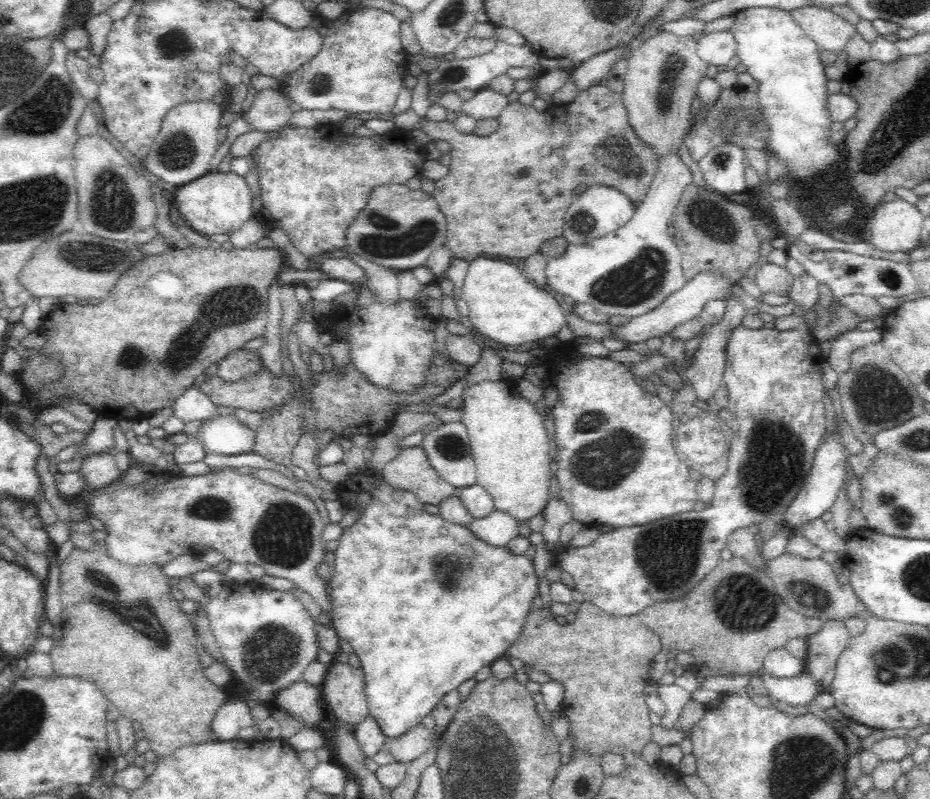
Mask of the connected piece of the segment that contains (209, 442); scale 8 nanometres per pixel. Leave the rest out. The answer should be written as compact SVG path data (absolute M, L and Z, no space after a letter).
M220 414L202 421L196 439L204 445L206 452L234 456L254 448L256 433L236 419L234 414Z

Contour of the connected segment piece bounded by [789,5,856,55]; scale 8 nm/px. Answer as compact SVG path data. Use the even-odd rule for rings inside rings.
M808 5L790 10L789 14L821 52L834 52L838 55L856 34L855 26L834 14L830 8L824 10Z

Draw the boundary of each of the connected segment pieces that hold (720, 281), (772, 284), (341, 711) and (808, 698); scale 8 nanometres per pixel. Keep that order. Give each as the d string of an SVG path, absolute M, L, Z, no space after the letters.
M700 272L692 280L688 280L685 286L676 293L670 294L660 306L654 310L643 314L642 316L632 317L626 324L613 328L614 340L623 340L623 342L642 342L650 337L661 337L669 333L676 325L690 320L692 317L698 317L700 311L709 300L725 299L731 292L733 283L713 272Z
M766 262L757 268L754 280L762 294L785 296L791 292L795 277L786 267Z
M333 661L328 665L320 686L322 697L334 712L336 722L342 721L353 728L369 715L362 668L354 668L348 663Z
M805 668L794 678L774 679L768 673L763 673L761 677L769 696L790 706L806 707L822 691L820 682Z

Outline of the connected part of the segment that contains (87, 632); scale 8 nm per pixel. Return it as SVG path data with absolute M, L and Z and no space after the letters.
M97 543L90 550L74 548L68 558L62 562L61 574L59 576L60 600L62 603L61 630L63 637L58 646L52 646L49 655L52 659L52 666L58 675L80 677L88 682L93 682L119 710L121 716L126 716L134 722L140 722L144 738L148 740L150 750L153 750L158 756L165 757L172 754L176 749L186 745L200 744L203 742L216 742L214 733L210 731L210 724L220 705L226 700L227 696L222 690L206 677L204 674L204 665L200 662L197 653L197 645L200 643L194 628L193 617L184 613L180 609L179 602L172 597L170 593L169 578L164 575L162 565L144 564L144 566L133 566L125 564L112 558L108 553L107 546L104 543Z

